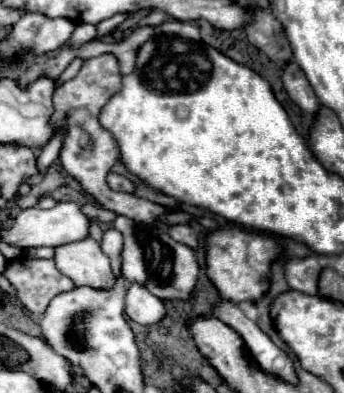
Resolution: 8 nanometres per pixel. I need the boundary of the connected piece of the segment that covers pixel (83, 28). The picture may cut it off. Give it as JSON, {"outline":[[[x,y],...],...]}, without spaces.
{"outline":[[[80,23],[76,27],[76,31],[72,33],[70,41],[72,41],[72,47],[76,47],[76,45],[82,45],[82,43],[86,43],[90,39],[96,39],[96,25],[92,25],[92,23]]]}

